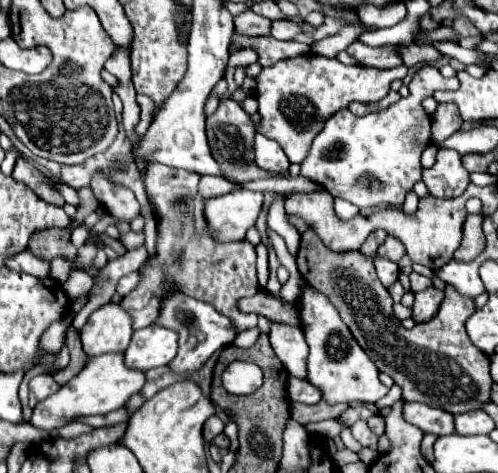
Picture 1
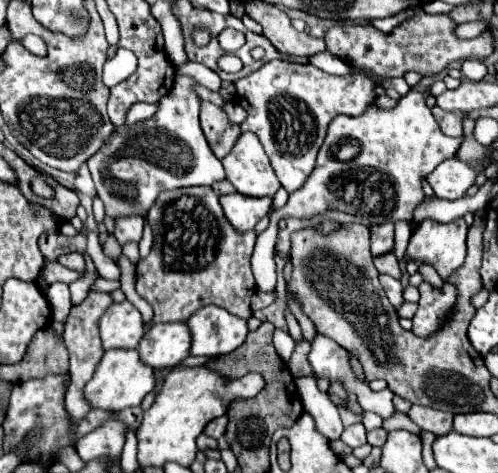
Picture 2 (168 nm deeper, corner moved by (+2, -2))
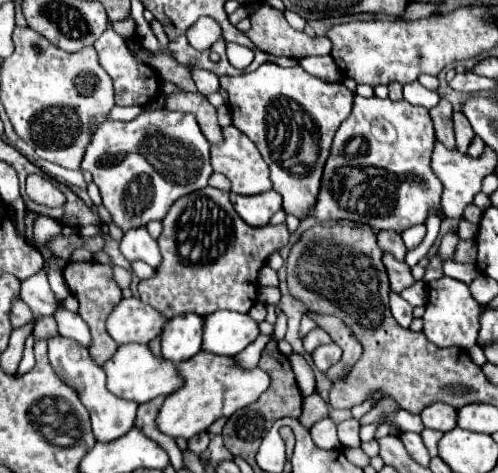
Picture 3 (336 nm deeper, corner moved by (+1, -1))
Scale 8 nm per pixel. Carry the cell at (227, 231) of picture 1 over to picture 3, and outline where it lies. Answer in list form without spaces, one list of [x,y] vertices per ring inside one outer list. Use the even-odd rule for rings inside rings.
[[[275,190],[255,194],[255,196],[241,196],[231,192],[231,204],[235,212],[249,224],[249,226],[265,226],[269,218],[281,210],[281,196]]]

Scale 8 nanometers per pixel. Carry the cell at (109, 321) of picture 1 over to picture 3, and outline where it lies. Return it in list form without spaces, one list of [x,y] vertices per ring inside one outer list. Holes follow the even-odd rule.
[[[133,296],[121,300],[109,314],[107,332],[117,344],[147,344],[161,332],[163,322],[165,318],[155,308]]]

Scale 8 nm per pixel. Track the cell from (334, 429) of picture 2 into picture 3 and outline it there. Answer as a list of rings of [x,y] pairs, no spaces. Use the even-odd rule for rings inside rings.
[[[329,416],[319,420],[319,422],[315,422],[309,432],[311,432],[313,442],[319,444],[319,448],[325,448],[325,450],[341,448],[339,440],[337,440],[337,426],[335,426],[335,422]]]

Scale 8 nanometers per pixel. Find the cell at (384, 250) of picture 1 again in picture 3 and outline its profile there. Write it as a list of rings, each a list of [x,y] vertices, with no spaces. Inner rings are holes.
[[[385,254],[383,256],[383,264],[387,268],[387,274],[389,274],[389,282],[391,282],[391,290],[393,292],[401,292],[403,288],[411,286],[415,280],[411,276],[411,270],[405,262],[397,262],[393,256]]]

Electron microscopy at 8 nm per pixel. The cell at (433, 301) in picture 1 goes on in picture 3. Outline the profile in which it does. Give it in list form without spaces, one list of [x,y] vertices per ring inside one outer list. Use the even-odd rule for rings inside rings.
[[[439,278],[427,286],[427,304],[423,314],[423,334],[435,346],[457,346],[468,350],[477,343],[479,324],[479,304],[473,300],[469,286],[453,278]]]

